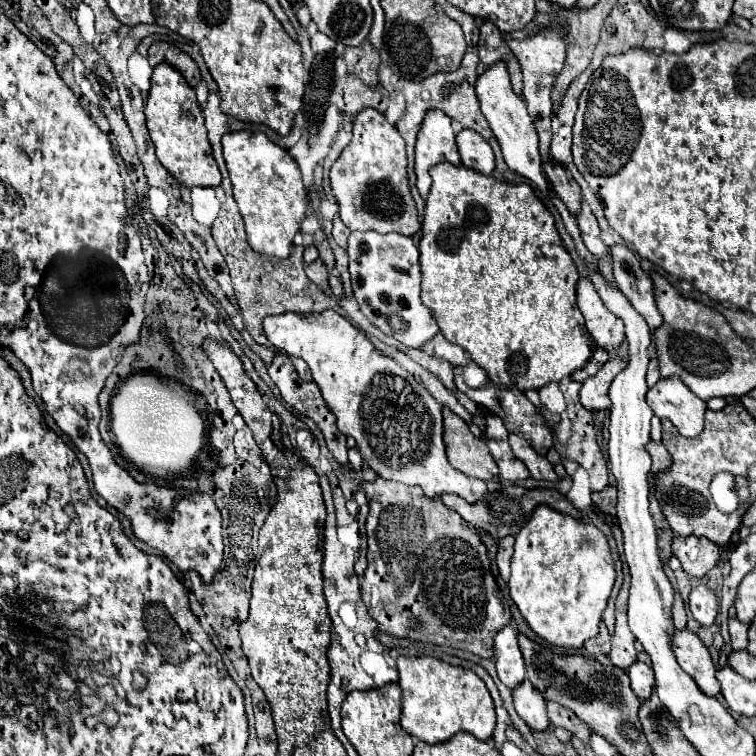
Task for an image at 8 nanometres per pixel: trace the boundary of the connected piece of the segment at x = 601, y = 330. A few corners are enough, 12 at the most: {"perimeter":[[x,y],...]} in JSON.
{"perimeter":[[586,277],[576,283],[576,303],[596,347],[610,358],[624,327]]}

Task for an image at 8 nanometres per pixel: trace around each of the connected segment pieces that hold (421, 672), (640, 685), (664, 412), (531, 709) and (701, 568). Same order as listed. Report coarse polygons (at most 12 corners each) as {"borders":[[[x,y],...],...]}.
{"borders":[[[398,657],[400,725],[486,741],[494,703],[470,669]],[[646,663],[630,667],[632,691],[640,701],[654,691],[652,667]],[[678,377],[648,391],[656,417],[684,437],[704,429],[706,403]],[[528,679],[514,691],[516,713],[532,731],[550,729],[546,701]],[[674,537],[672,553],[690,577],[720,559],[706,537]]]}

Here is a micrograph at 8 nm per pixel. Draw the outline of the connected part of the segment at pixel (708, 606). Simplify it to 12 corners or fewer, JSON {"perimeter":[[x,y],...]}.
{"perimeter":[[698,585],[690,593],[694,619],[710,627],[718,615],[716,595]]}

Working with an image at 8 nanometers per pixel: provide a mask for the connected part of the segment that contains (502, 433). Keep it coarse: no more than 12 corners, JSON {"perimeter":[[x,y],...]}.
{"perimeter":[[488,415],[484,433],[488,439],[508,439],[504,423]]}

